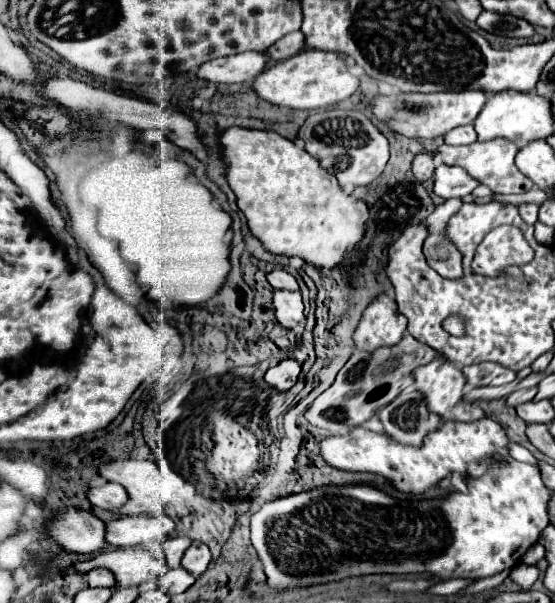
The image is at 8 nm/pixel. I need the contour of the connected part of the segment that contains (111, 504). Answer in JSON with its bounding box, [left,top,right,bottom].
[87,482,127,510]

